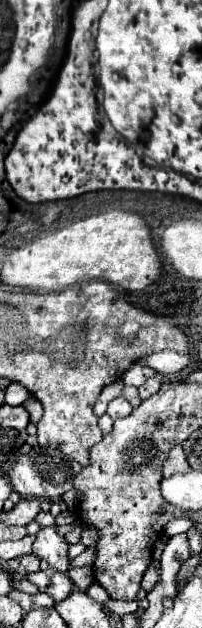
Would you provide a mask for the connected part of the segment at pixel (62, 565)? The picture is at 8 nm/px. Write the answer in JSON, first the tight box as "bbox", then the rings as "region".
{"bbox":[33,527,71,573],"region":[[[43,527],[39,533],[37,533],[37,539],[33,543],[33,553],[47,561],[49,567],[53,567],[55,571],[61,571],[61,573],[67,573],[71,569],[71,561],[67,557],[67,541],[57,535],[55,527]]]}

